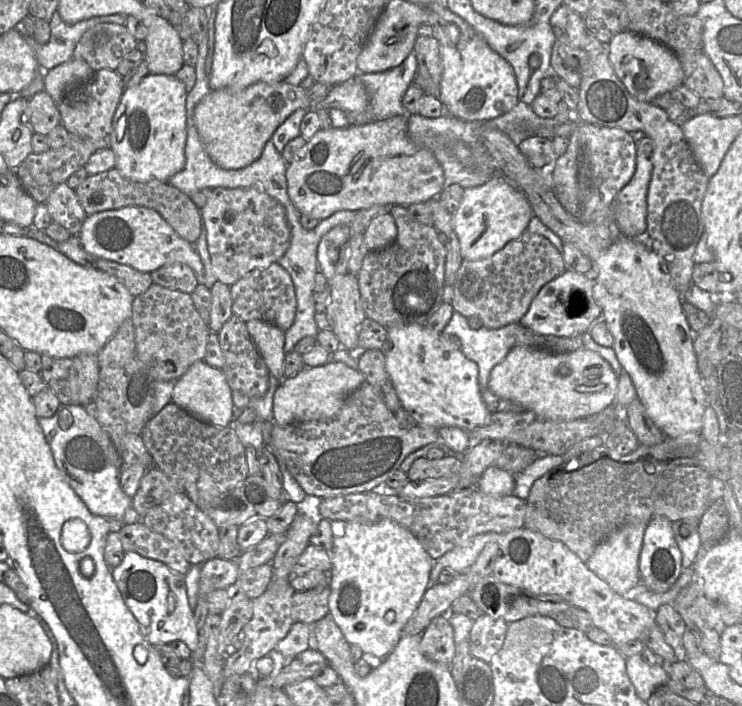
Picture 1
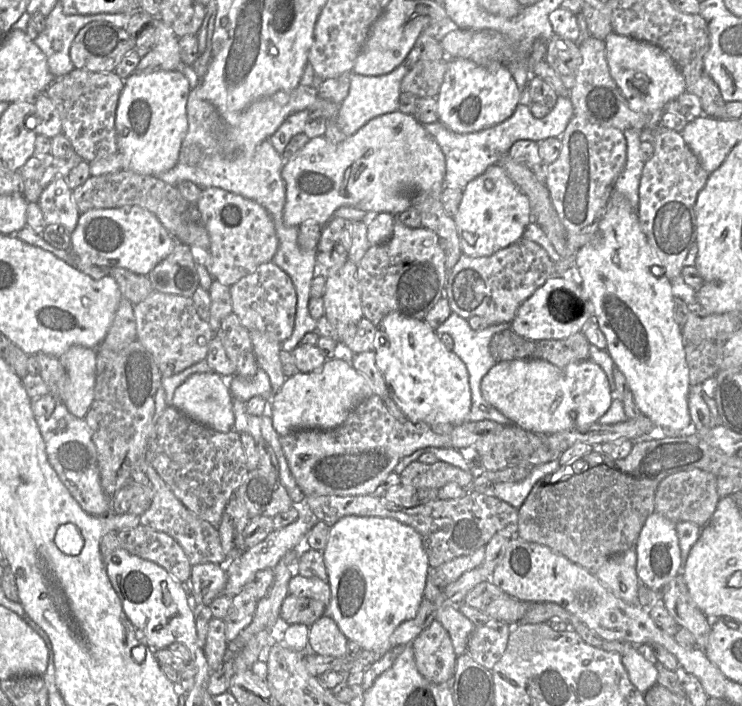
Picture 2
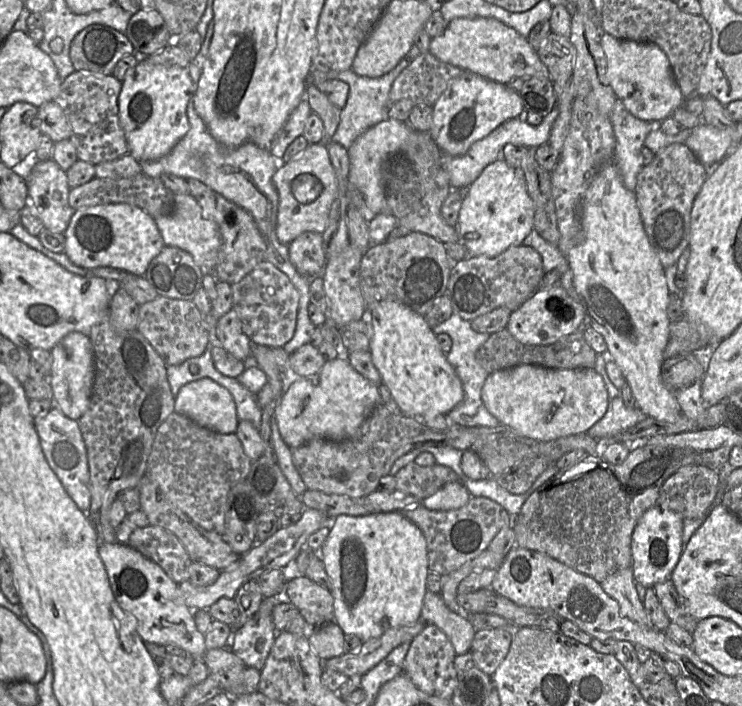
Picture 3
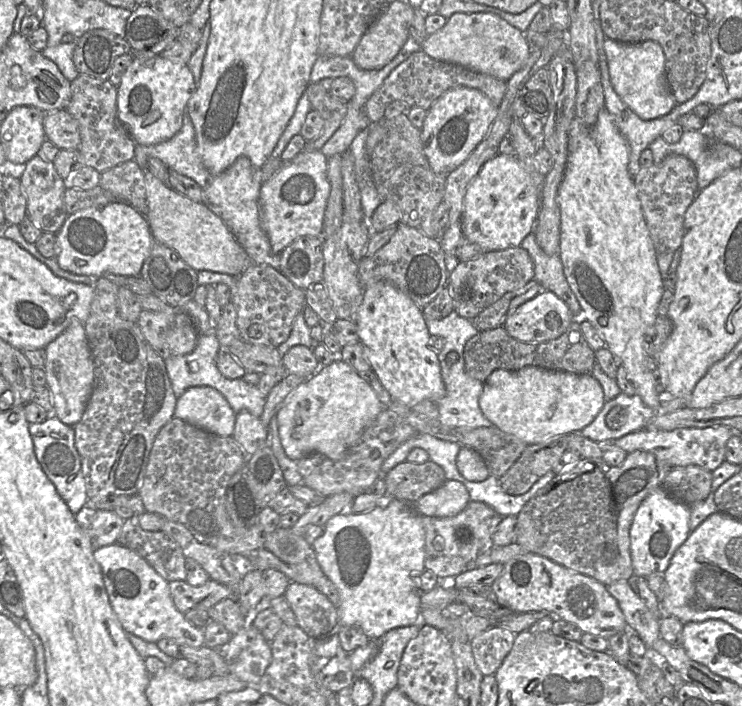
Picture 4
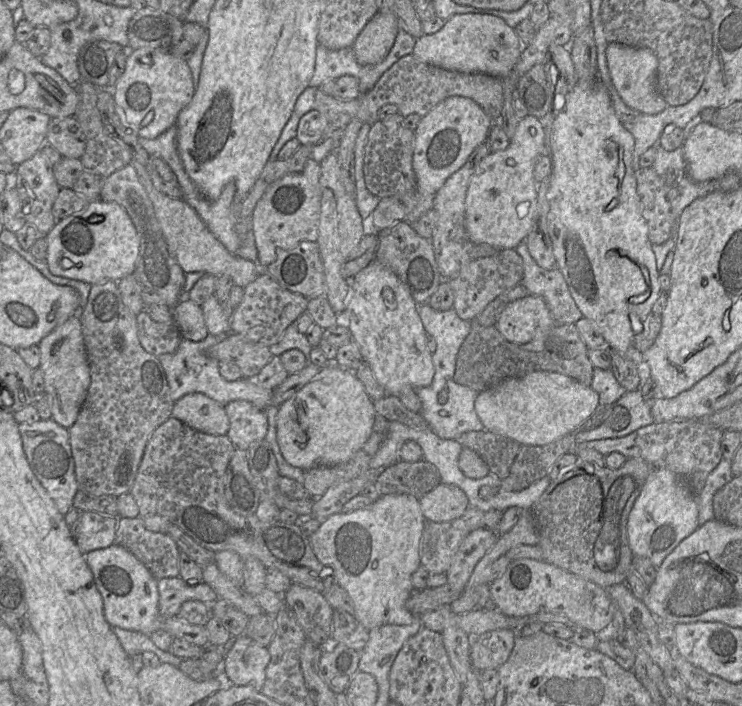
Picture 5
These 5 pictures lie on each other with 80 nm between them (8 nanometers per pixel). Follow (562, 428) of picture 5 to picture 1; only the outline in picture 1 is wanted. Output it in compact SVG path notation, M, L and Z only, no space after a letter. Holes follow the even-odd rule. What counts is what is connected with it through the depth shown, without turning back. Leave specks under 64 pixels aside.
M515 346L508 353L505 359L492 369L488 379L488 388L496 396L518 403L519 405L524 407L526 411L531 411L540 418L553 421L572 421L577 419L585 419L587 417L602 412L610 405L615 404L617 386L618 386L618 376L614 373L609 363L606 362L599 354L585 348L569 353L555 354L545 350L534 349L524 346Z

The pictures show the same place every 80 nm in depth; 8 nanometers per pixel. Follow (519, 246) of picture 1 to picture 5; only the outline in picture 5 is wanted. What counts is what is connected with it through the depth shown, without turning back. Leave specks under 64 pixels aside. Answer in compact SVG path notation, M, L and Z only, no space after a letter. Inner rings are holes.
M502 249L492 256L473 259L465 264L455 276L447 279L454 293L453 309L461 319L473 321L475 317L496 297L519 285L522 278L523 261L516 249Z

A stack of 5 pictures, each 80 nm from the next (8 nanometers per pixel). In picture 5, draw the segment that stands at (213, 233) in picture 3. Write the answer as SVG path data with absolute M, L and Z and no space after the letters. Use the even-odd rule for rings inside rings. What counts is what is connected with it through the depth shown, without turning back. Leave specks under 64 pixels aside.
M132 158L129 165L135 168L138 178L152 202L164 238L185 273L205 272L218 277L226 275L233 280L234 284L244 288L266 271L266 267L254 264L250 260L229 252L209 230L195 209L182 198L171 198L158 191L153 185L146 167L142 163Z

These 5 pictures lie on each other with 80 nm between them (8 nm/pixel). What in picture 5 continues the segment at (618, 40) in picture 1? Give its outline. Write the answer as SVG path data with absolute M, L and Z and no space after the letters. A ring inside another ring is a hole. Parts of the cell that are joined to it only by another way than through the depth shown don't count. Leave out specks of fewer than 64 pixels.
M609 42L606 56L613 84L627 106L648 115L658 114L667 108L668 104L656 87L658 58L651 49Z

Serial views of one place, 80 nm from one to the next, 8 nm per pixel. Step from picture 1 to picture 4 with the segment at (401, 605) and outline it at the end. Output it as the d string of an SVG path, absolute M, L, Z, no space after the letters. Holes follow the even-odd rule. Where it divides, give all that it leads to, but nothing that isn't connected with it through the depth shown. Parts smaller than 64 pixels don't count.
M395 498L386 507L374 509L370 512L354 513L351 510L341 512L327 521L324 526L322 536L315 540L312 548L325 576L336 586L338 590L340 597L340 605L336 608L338 622L361 629L370 640L377 640L392 629L411 626L421 622L420 597L422 591L419 589L419 578L425 571L425 531L422 523L422 516L417 511L415 503Z

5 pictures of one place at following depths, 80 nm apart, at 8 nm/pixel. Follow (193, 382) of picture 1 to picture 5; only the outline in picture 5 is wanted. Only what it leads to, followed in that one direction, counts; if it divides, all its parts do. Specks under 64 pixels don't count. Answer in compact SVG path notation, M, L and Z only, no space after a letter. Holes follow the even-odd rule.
M200 392L188 393L175 401L171 416L211 435L227 435L229 430L224 406Z

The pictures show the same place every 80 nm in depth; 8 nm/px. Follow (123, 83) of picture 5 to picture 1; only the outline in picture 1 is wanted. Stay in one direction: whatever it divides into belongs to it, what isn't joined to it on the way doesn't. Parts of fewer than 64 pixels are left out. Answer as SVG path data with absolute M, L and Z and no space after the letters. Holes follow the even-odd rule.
M146 75L137 85L126 88L120 98L112 120L111 146L115 154L115 168L132 181L168 181L185 166L185 144L187 138L185 85L175 75Z

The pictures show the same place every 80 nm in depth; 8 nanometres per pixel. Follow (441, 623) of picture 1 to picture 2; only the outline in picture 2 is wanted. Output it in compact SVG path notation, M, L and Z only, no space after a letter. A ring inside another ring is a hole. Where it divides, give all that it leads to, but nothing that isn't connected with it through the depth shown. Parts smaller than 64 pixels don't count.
M434 620L410 645L417 670L424 678L436 684L450 684L458 656L440 622Z

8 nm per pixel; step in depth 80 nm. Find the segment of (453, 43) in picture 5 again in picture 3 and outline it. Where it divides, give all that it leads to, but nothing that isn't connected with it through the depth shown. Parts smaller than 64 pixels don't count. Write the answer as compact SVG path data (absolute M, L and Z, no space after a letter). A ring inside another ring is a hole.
M492 17L452 19L440 35L431 39L429 53L441 61L504 84L509 84L517 77L531 77L536 74L550 79L547 66L541 61L527 38Z

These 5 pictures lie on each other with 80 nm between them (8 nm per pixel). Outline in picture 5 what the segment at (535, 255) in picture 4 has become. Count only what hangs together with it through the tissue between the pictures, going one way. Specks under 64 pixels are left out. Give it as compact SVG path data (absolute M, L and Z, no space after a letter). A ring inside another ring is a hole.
M525 241L515 248L523 261L523 278L521 285L530 295L541 296L557 324L575 324L583 317L574 301L568 284L558 269L540 267L530 255Z

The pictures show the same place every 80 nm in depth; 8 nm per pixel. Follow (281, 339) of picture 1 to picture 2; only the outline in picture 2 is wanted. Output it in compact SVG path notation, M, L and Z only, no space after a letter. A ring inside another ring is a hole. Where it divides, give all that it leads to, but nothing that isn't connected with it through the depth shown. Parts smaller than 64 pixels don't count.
M258 330L249 331L256 361L270 378L272 395L280 390L286 380L279 353L281 343Z

